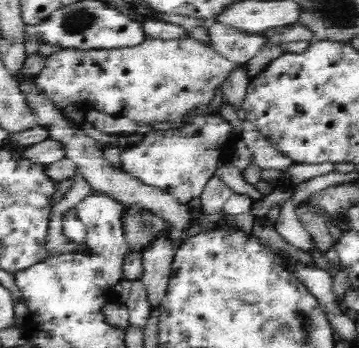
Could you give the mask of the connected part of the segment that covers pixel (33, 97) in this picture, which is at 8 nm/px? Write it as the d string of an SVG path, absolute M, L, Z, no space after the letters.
M27 79L27 81L21 81L21 83L19 83L21 92L27 96L27 104L33 108L35 116L38 117L39 126L50 130L50 139L59 141L63 145L66 158L71 159L71 161L75 163L77 173L81 173L85 177L87 185L89 185L92 190L103 191L111 195L127 210L147 212L158 217L161 221L170 225L175 235L180 235L192 220L187 212L187 206L179 206L179 204L175 202L175 199L163 193L160 189L143 185L138 179L121 171L121 169L115 169L103 155L103 147L105 145L93 140L81 129L75 128L71 122L67 122L62 116L62 112L56 109L48 99L44 99L44 97L34 89L34 85L32 85L33 80L34 79Z

